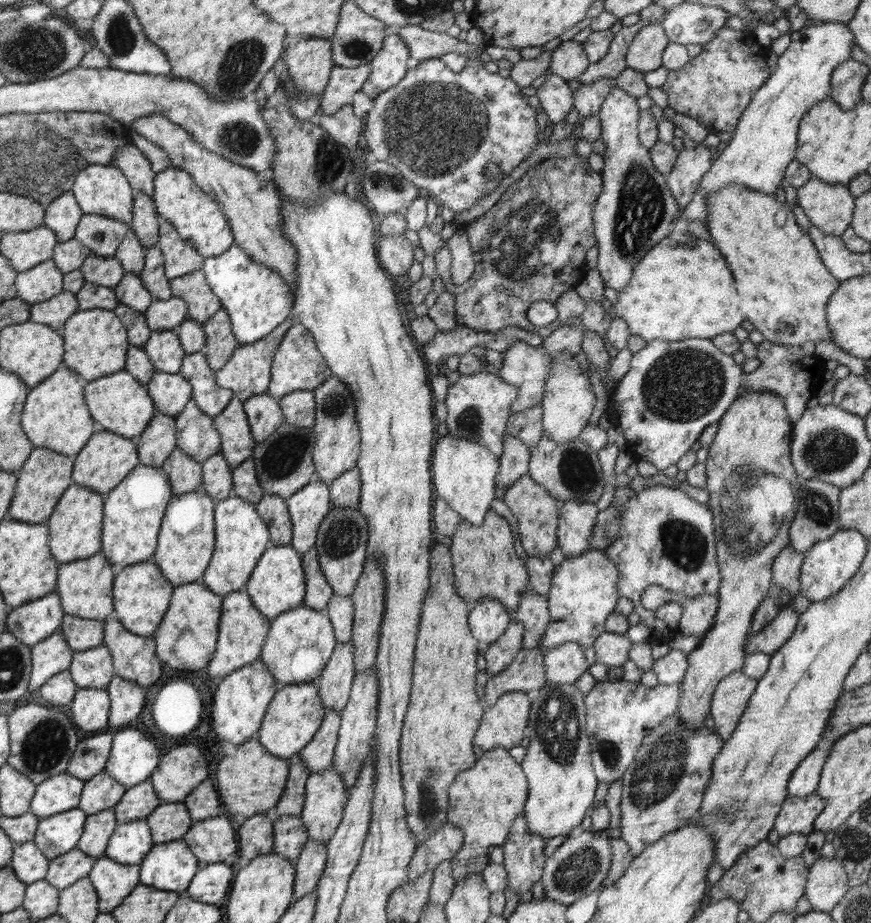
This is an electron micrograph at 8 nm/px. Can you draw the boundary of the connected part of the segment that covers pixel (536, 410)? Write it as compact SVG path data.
M531 406L517 413L512 413L507 420L507 432L519 438L528 447L538 444L544 434L542 424L543 408Z

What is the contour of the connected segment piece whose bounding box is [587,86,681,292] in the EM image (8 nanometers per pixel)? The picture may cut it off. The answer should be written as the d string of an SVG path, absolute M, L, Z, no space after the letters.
M612 86L608 97L604 100L597 116L602 124L602 142L606 145L606 152L601 157L592 152L588 156L588 167L602 175L602 190L597 196L594 208L594 234L598 246L597 270L601 274L605 285L614 290L621 291L630 280L633 266L662 238L666 238L674 230L674 222L678 221L681 211L678 209L676 199L668 188L667 177L656 170L653 165L649 150L639 140L637 129L640 118L640 109L637 100L620 87Z

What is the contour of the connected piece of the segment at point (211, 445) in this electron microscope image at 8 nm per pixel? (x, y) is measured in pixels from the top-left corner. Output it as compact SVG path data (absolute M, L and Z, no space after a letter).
M190 399L184 410L175 416L176 446L192 460L203 463L207 458L221 452L221 436L214 426L213 417L204 414L194 399Z

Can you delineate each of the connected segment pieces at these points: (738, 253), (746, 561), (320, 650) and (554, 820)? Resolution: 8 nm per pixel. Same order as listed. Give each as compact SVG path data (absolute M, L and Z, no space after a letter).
M733 184L722 187L707 196L708 232L712 244L724 254L730 270L734 272L736 290L742 296L742 312L746 320L762 332L766 341L780 346L798 346L804 342L833 342L831 330L826 320L825 306L830 295L842 280L834 278L824 266L814 243L808 233L802 232L795 220L793 210L780 202L775 195L749 189L747 186Z
M770 391L764 392L741 392L735 399L734 402L726 409L726 412L721 416L718 422L719 427L717 428L716 436L714 440L708 446L708 457L706 460L706 474L707 474L707 485L705 486L707 493L709 494L709 509L713 514L714 523L714 534L715 534L715 545L717 549L717 562L720 572L720 587L717 593L718 598L718 611L714 615L714 623L710 631L706 633L701 639L701 643L697 645L696 650L693 650L687 655L689 662L688 670L686 671L685 677L680 687L680 705L677 710L677 715L682 719L682 722L691 729L697 729L704 725L704 720L706 720L707 714L711 714L712 696L718 682L722 678L727 677L732 672L741 671L744 664L745 652L745 642L747 641L750 626L752 626L752 620L754 620L754 614L756 614L756 607L760 602L766 600L768 595L770 585L773 584L773 573L772 566L774 560L778 558L778 554L782 550L786 549L789 545L789 532L790 523L794 520L796 509L797 509L797 494L799 493L799 488L801 485L800 476L798 476L795 471L794 465L791 461L791 420L789 419L788 413L785 409L785 404L783 400L774 393Z
M302 604L271 621L260 659L279 686L311 683L318 680L336 645L334 628L326 612L314 611Z
M546 683L538 689L538 696L530 703L528 726L529 744L521 762L528 783L527 801L523 810L528 834L540 836L546 841L557 836L567 839L572 830L580 826L588 807L592 806L599 780L591 763L591 746L586 732L585 698L572 684L552 685Z

